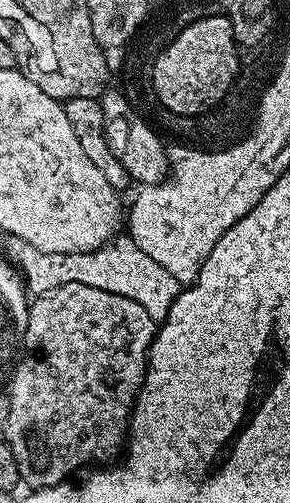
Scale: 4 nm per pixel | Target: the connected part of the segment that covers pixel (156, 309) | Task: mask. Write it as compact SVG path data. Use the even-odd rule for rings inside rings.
M119 235L111 244L93 249L91 253L45 253L29 247L23 250L20 272L27 290L34 295L47 293L51 287L64 283L88 283L88 287L100 287L100 291L112 291L136 299L156 323L161 323L168 311L172 311L172 303L176 303L180 292L178 280L164 271L156 259L144 255L128 235Z

